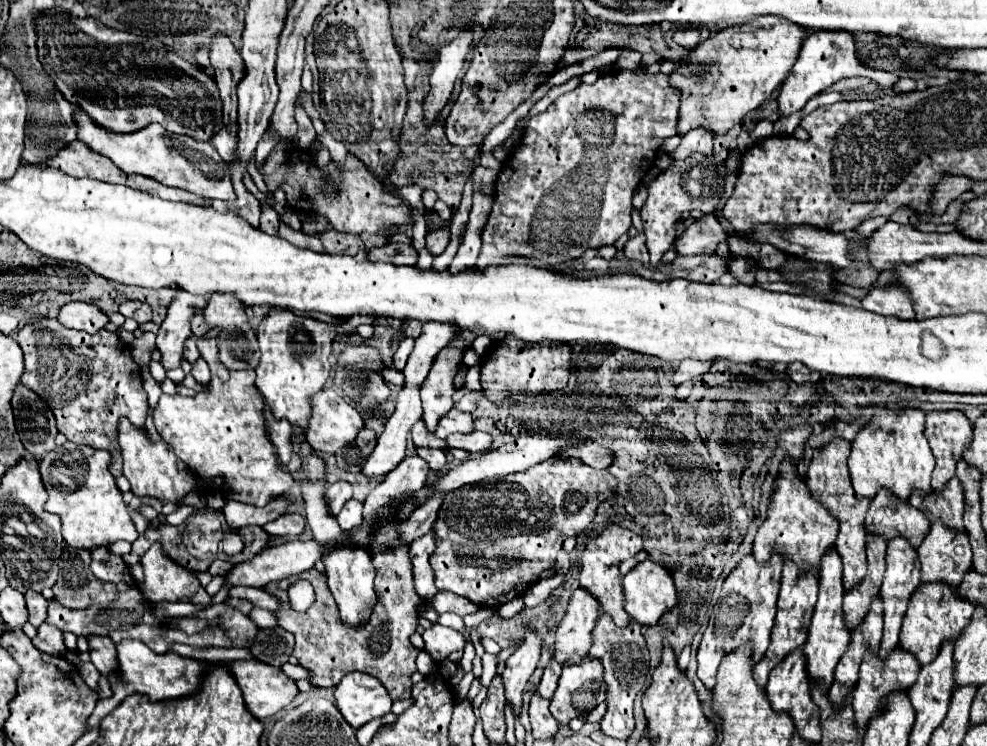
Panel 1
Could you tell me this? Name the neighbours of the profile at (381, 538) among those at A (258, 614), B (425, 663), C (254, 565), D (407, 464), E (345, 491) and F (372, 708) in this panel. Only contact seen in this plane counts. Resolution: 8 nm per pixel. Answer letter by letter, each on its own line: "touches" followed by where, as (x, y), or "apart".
A: touches (276, 617)
B: touches (415, 660)
C: touches (289, 577)
D: touches (379, 510)
E: apart
F: touches (369, 675)

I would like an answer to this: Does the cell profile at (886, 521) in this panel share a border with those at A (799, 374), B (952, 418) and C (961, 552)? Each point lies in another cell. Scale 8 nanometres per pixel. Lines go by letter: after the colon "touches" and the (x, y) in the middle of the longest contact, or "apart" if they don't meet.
A: apart
B: apart
C: touches (925, 536)

